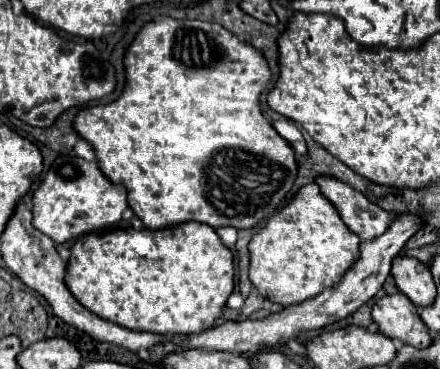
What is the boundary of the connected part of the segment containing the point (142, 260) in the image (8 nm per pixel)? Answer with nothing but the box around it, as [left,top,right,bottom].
[67,221,235,335]

